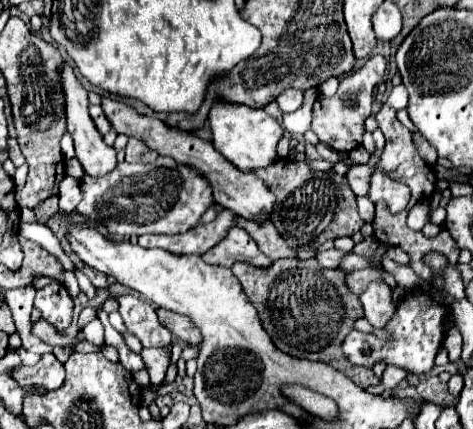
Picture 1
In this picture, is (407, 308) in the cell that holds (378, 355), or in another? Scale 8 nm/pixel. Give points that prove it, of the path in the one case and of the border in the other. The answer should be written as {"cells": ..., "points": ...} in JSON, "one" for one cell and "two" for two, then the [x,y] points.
{"cells":"one","points":[[406,333]]}

